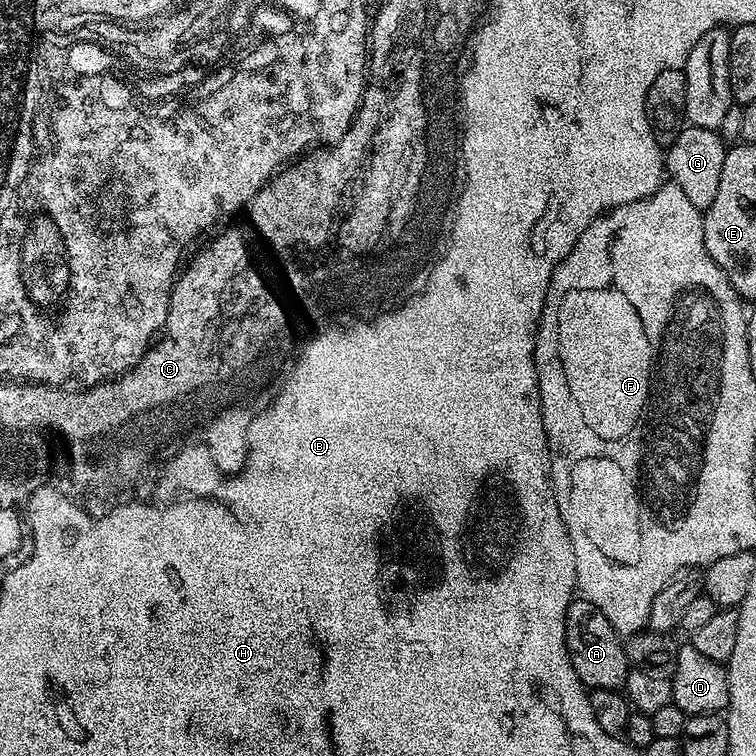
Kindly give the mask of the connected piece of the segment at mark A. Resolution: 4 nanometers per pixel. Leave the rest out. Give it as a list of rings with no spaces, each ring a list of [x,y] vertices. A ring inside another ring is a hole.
[[[583,598],[573,599],[566,610],[566,650],[578,678],[585,689],[625,687],[625,680],[630,671],[628,655],[624,649],[624,640],[619,632],[606,622],[606,614],[594,606],[594,602]]]

